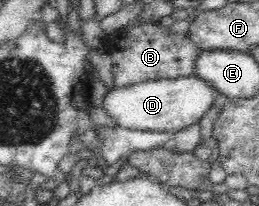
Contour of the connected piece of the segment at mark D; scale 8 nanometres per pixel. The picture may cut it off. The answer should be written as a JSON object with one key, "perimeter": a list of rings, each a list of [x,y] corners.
{"perimeter":[[[189,75],[188,77],[161,78],[141,81],[126,87],[113,87],[103,98],[103,110],[123,128],[149,132],[173,132],[199,123],[203,114],[211,108],[215,88],[205,81]]]}

